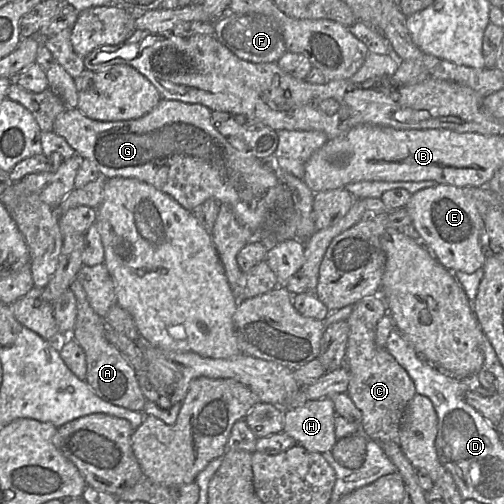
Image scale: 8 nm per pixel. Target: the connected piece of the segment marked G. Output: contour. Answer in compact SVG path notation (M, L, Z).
M162 99L154 109L152 109L144 116L137 119L123 121L93 120L83 115L77 108L66 108L55 118L52 132L63 137L67 141L67 143L75 150L76 155L79 155L80 157L88 159L90 162L92 162L98 168L101 174L106 177L106 179L114 177L135 178L137 180L150 184L154 186L157 190L169 195L174 200L176 200L182 207L189 211L192 211L195 207L202 204L208 199L214 199L219 203L228 204L232 208L236 217L255 235L254 238L256 238L256 233L259 232L267 215L270 213L275 213L275 242L281 242L288 239L297 239L296 231L299 225L299 217L296 214L293 195L289 187L279 179L276 173L276 169L273 169L265 159L261 159L253 156L252 154L248 154L247 152L238 150L231 144L231 142L226 137L220 134L212 123L211 114L212 111L203 105L189 104L181 101L166 99Z

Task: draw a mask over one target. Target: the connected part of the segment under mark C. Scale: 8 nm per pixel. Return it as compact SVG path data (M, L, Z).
M381 296L364 298L353 305L353 310L347 319L349 335L345 366L350 376L347 395L362 413L360 432L368 440L399 444L400 426L416 390L406 370L386 348L378 347L375 343L377 323L387 313L387 304Z

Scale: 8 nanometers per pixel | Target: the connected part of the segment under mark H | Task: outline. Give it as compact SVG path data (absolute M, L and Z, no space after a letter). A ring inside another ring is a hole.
M331 398L308 401L285 410L283 432L306 450L323 454L331 451L337 441L335 416Z

